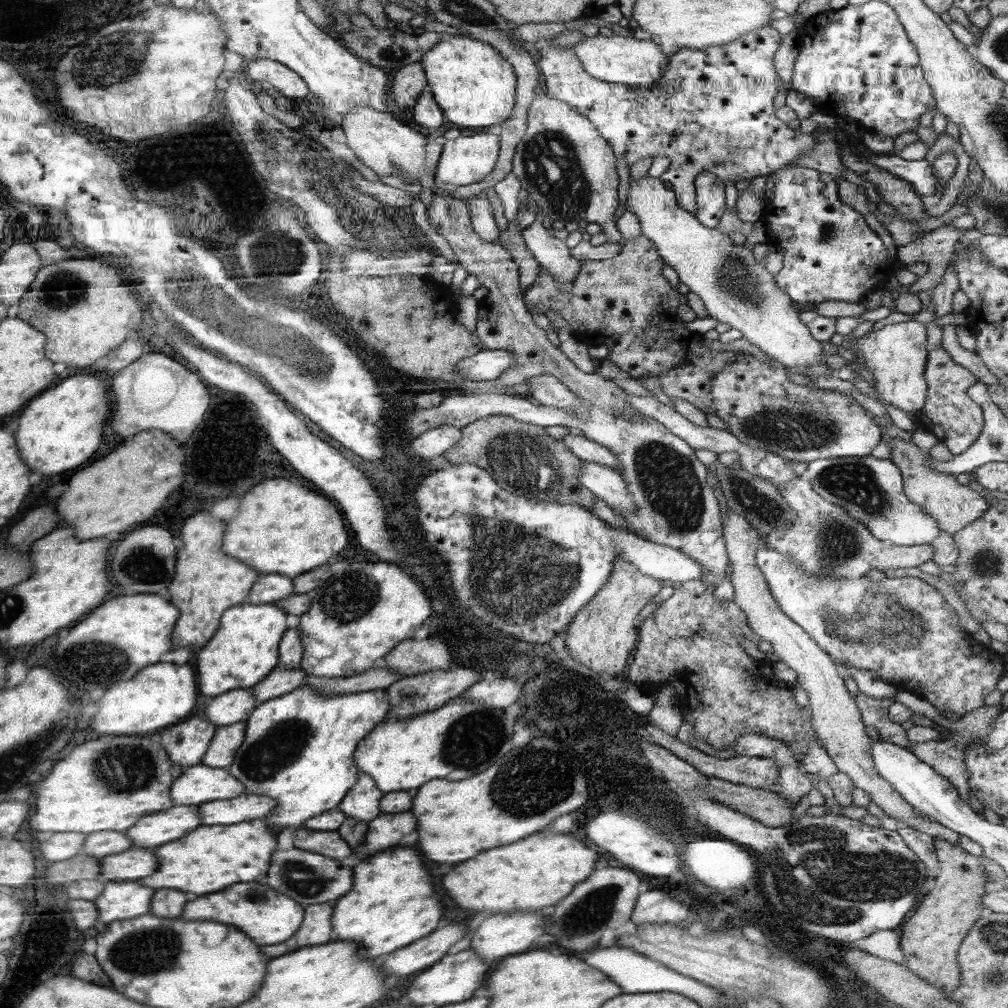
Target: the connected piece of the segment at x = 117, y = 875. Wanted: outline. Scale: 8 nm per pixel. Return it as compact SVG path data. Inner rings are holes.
M132 848L124 854L100 860L102 876L106 880L140 880L158 870L156 854L148 848Z

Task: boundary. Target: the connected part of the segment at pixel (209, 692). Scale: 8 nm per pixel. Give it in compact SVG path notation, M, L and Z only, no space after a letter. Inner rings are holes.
M250 603L234 606L224 614L224 626L220 626L220 634L212 638L196 656L196 670L200 670L200 686L204 686L206 696L218 696L228 690L239 688L250 689L258 682L264 680L271 670L274 670L280 661L280 638L287 632L286 611L278 608L274 603Z

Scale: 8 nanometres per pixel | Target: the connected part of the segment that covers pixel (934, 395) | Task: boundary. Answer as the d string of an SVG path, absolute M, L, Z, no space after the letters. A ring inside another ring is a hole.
M940 346L927 355L924 378L928 385L926 400L917 415L917 421L924 430L944 442L953 455L962 454L983 433L984 410L967 393L968 387L979 381L968 369L953 362L951 356Z

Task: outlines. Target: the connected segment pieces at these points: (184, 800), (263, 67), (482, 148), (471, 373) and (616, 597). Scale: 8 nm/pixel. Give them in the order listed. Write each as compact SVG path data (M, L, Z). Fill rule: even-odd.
M205 764L184 770L184 778L176 782L176 804L204 804L212 800L236 798L246 788L224 768L210 768Z
M269 58L246 61L245 69L254 81L263 82L271 91L278 91L278 98L305 98L309 95L308 86L301 76Z
M477 131L472 136L460 135L456 139L444 139L441 156L437 161L437 170L435 180L448 188L466 186L484 180L496 166L500 152L500 139L494 133L486 131Z
M486 350L464 358L457 364L457 373L472 380L494 380L515 363L508 350Z
M616 558L608 582L601 586L565 630L568 634L565 646L570 656L598 676L616 678L631 662L638 642L638 627L634 625L634 620L645 606L653 602L660 590L661 580L642 574L624 558Z

